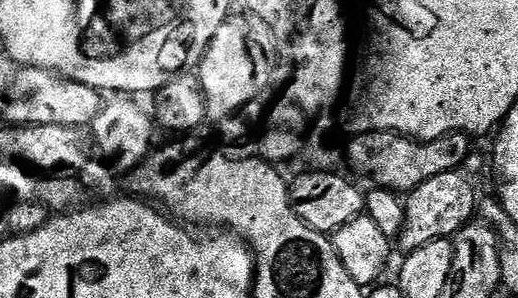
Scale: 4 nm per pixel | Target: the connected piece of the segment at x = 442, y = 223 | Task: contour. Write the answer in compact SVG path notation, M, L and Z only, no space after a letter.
M462 170L440 174L405 197L406 231L400 243L406 250L419 248L433 240L457 237L475 219L479 211L480 195L472 181L474 180Z

